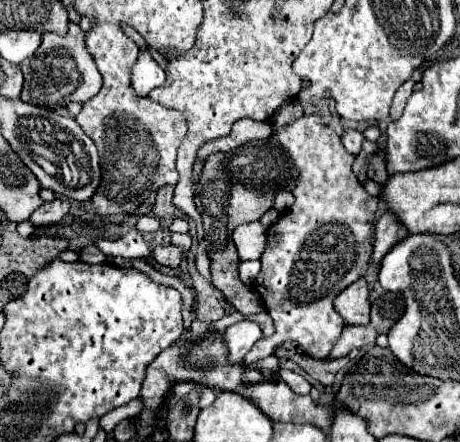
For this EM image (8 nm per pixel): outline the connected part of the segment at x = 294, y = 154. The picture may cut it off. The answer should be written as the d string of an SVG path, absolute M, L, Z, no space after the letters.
M312 113L302 115L294 123L274 131L274 139L298 169L296 185L292 189L296 201L276 223L268 227L268 245L260 257L262 271L253 282L253 289L260 294L264 309L272 317L276 331L272 337L262 337L254 343L250 353L244 357L245 365L250 365L254 359L272 355L274 349L286 341L296 341L302 347L304 355L310 355L314 359L326 359L334 341L340 337L344 329L344 321L334 311L332 301L342 289L346 289L366 273L372 255L370 237L378 199L370 197L364 191L358 177L354 175L352 165L356 157L344 149L338 133L334 133L322 121L320 113Z

